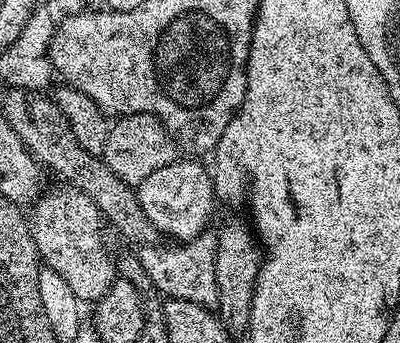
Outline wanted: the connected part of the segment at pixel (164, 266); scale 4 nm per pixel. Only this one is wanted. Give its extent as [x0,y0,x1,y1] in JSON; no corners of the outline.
[137,230,218,309]

